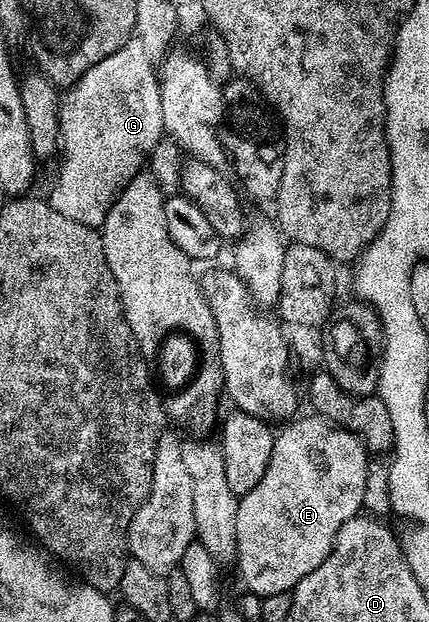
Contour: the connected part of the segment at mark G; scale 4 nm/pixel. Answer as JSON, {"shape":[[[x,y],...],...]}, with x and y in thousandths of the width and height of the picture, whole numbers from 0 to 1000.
{"shape":[[[310,58],[298,63],[294,71],[284,71],[284,77],[275,77],[275,84],[247,90],[247,96],[228,96],[228,103],[212,106],[172,137],[156,140],[156,143],[147,146],[140,161],[140,225],[149,256],[140,260],[140,275],[131,280],[131,294],[124,296],[121,307],[107,312],[107,323],[114,325],[128,338],[145,341],[145,347],[163,347],[163,354],[182,354],[182,360],[200,360],[203,363],[221,363],[226,367],[240,365],[247,347],[252,346],[254,331],[270,323],[289,297],[294,297],[315,280],[329,278],[345,249],[352,248],[364,230],[375,227],[382,214],[385,206],[382,195],[378,193],[378,161],[373,159],[373,127],[368,124],[368,113],[350,96],[350,90],[340,90],[340,77],[331,71],[331,64],[322,64]]]}

